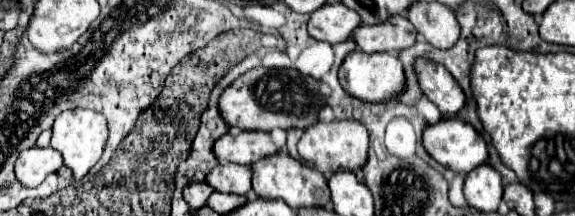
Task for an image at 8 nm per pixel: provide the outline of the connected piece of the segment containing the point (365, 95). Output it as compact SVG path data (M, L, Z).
M352 52L350 56L346 56L344 64L340 66L338 72L340 84L342 88L364 100L370 104L380 104L380 102L388 102L392 98L398 98L404 90L406 90L406 76L404 76L404 68L402 62L394 56L394 54L362 54L362 52Z

